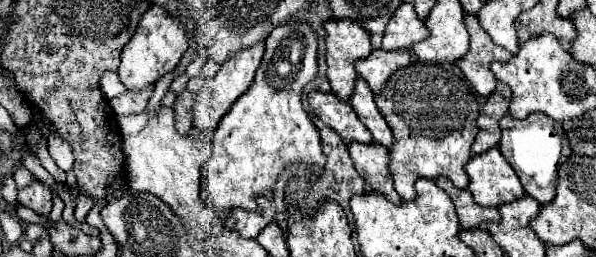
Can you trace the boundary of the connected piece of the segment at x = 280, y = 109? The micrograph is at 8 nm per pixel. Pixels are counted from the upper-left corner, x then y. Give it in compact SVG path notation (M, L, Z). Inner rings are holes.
M290 22L288 26L278 26L266 40L266 52L262 58L262 64L256 72L256 78L250 86L250 90L240 96L230 112L222 118L220 126L214 132L212 138L212 154L202 166L202 176L206 184L206 200L208 204L216 210L220 218L228 218L234 210L248 210L248 212L260 212L256 204L256 196L274 196L274 182L278 176L284 172L286 166L290 164L308 164L310 168L310 180L316 182L320 168L324 166L326 158L322 154L322 144L320 144L320 134L308 114L302 108L300 102L300 92L302 88L316 78L316 34L308 24L300 22Z

